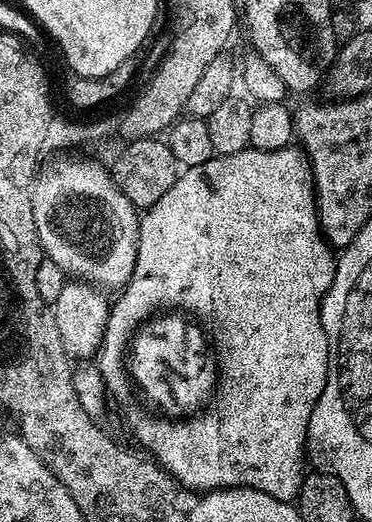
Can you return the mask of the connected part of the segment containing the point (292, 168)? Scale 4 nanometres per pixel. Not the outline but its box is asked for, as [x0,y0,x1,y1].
[109,146,337,502]

